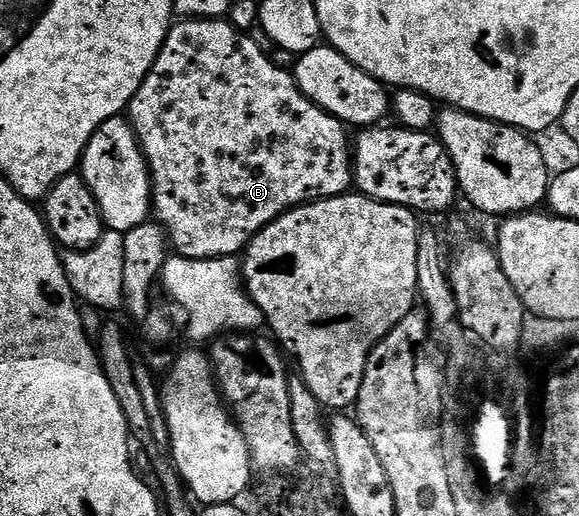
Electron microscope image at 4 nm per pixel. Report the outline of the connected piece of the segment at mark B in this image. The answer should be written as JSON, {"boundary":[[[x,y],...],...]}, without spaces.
{"boundary":[[[228,18],[186,19],[174,22],[163,41],[163,49],[151,65],[143,85],[139,85],[137,96],[127,108],[127,118],[133,125],[133,132],[145,152],[149,163],[149,173],[153,181],[153,211],[156,222],[161,224],[168,234],[172,250],[185,259],[221,259],[224,255],[240,256],[254,237],[271,221],[275,221],[284,211],[299,207],[314,199],[330,199],[346,194],[354,186],[353,156],[351,139],[345,136],[346,124],[340,123],[334,115],[328,115],[322,107],[316,107],[297,87],[297,80],[281,67],[276,67],[261,52],[254,36],[233,28]]]}

